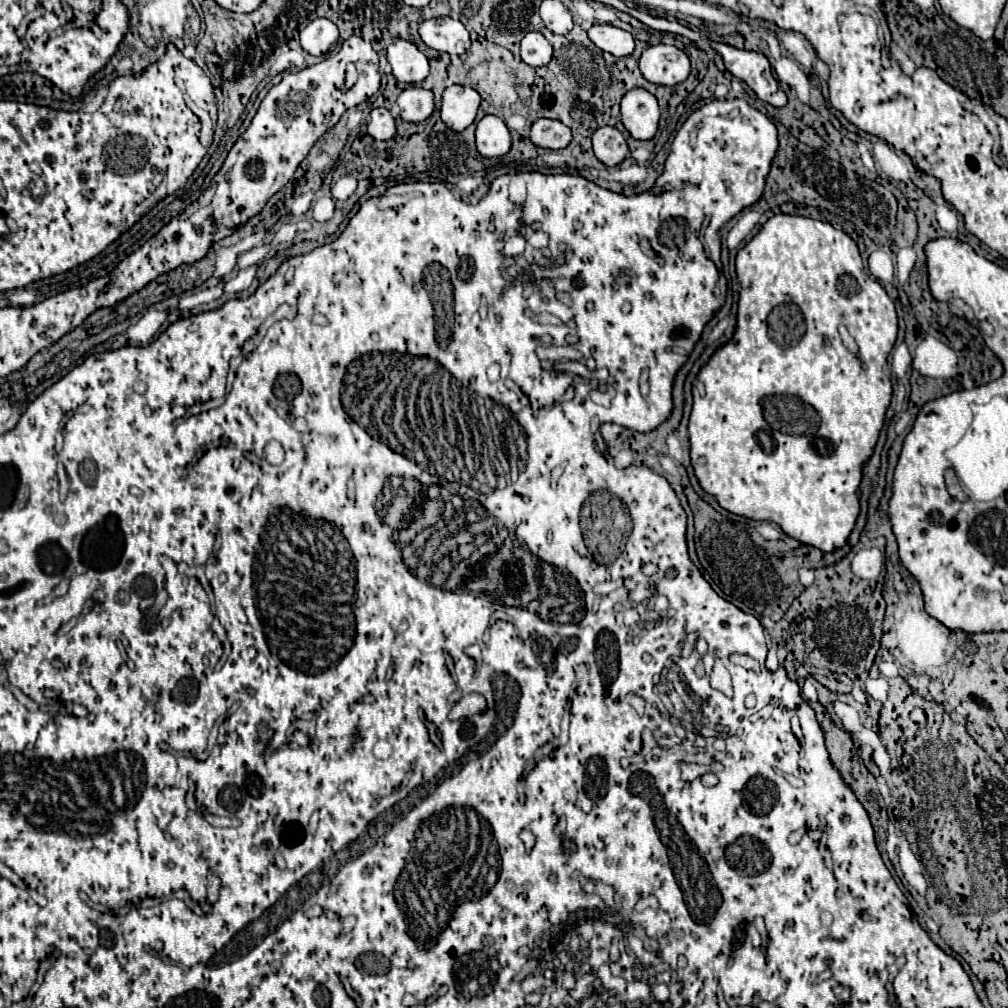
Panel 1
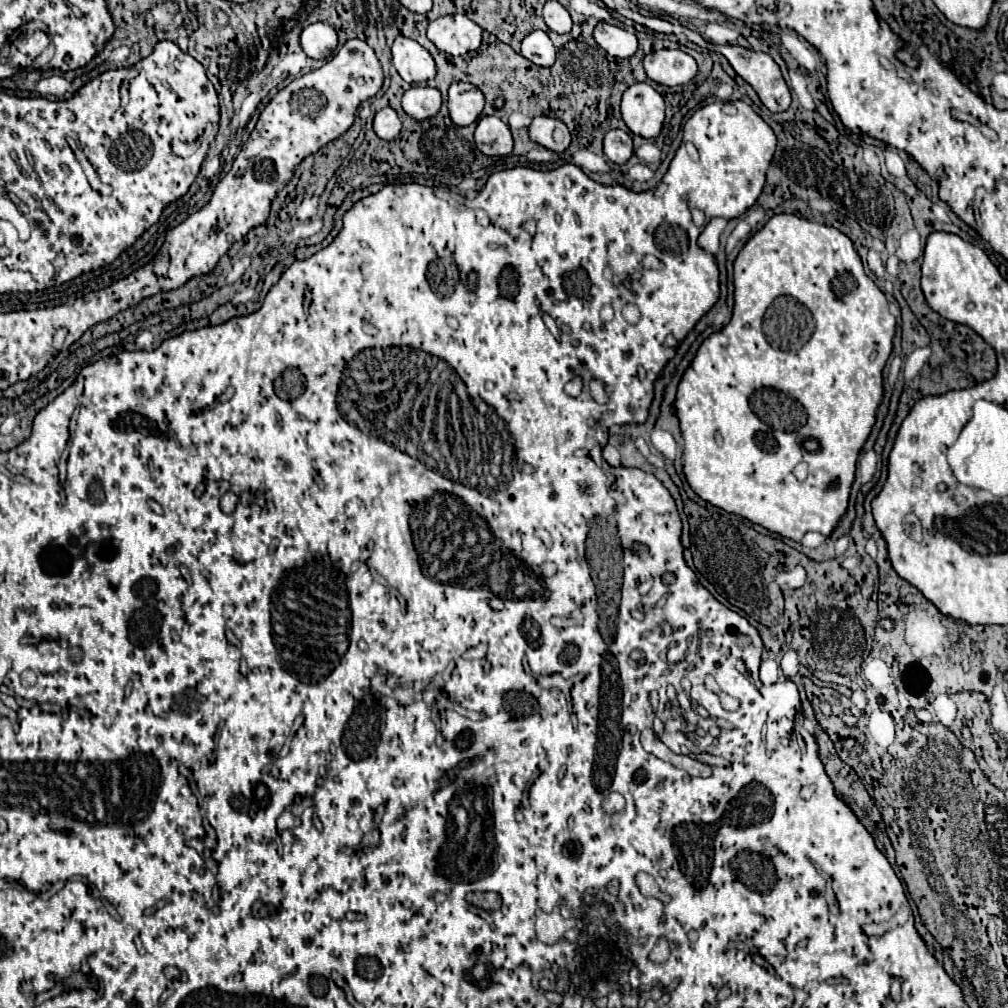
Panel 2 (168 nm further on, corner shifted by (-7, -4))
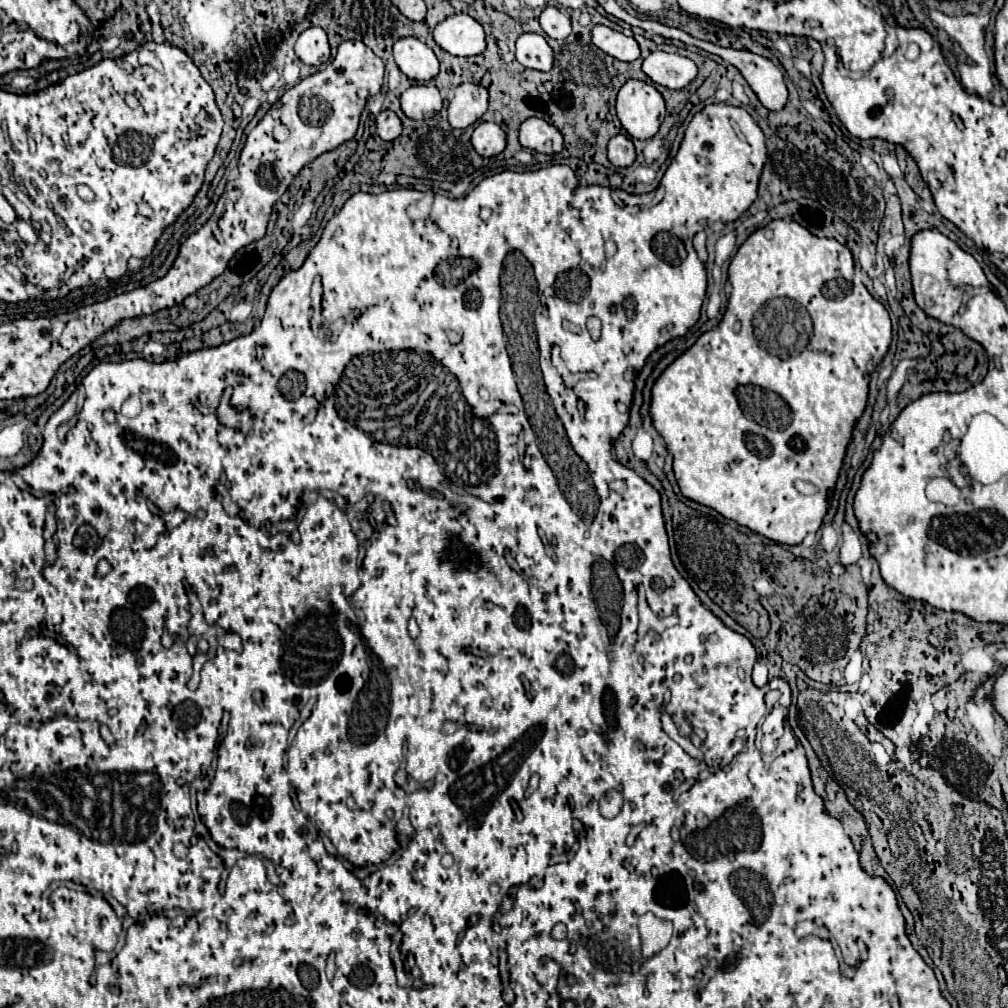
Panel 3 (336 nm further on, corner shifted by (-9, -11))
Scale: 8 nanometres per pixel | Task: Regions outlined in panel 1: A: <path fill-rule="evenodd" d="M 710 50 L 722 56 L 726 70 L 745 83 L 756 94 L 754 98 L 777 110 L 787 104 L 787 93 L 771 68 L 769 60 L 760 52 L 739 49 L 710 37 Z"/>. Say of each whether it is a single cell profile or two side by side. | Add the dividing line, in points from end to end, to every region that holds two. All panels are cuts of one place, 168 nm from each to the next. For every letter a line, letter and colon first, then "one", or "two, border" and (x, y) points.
A: one

